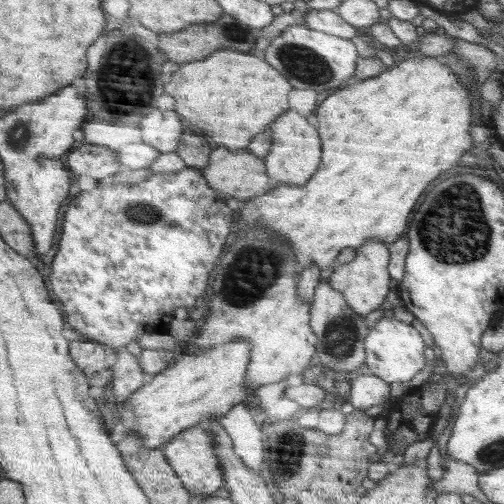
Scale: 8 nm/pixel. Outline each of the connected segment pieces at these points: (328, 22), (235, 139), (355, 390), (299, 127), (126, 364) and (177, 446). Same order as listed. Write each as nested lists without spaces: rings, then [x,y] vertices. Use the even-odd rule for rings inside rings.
[[[310,9],[304,16],[306,26],[317,31],[323,31],[331,35],[336,35],[345,39],[352,39],[354,36],[360,36],[358,27],[348,24],[340,15],[332,10]]]
[[[232,49],[219,50],[212,58],[182,66],[174,82],[168,84],[168,94],[178,100],[175,110],[232,152],[245,150],[256,134],[264,132],[268,124],[288,110],[291,90],[292,82],[270,64],[258,60],[251,52]]]
[[[368,373],[351,381],[350,403],[357,410],[382,405],[390,398],[390,383]]]
[[[288,110],[276,126],[270,126],[271,147],[265,156],[264,162],[267,167],[268,176],[279,184],[290,184],[290,186],[305,186],[306,182],[319,170],[320,166],[320,139],[316,130],[308,124],[306,117]]]
[[[126,347],[118,349],[117,353],[117,362],[112,366],[115,370],[113,392],[118,403],[128,403],[136,392],[150,384],[154,377],[144,370],[139,358]]]
[[[201,423],[184,430],[182,434],[166,444],[165,452],[171,465],[177,470],[192,494],[198,493],[212,497],[220,488],[226,486],[226,473],[224,473],[222,461],[216,453],[216,435],[211,426]]]

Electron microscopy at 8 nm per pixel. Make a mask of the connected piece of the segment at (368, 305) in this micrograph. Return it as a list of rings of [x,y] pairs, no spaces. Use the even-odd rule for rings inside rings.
[[[370,238],[357,248],[356,256],[351,262],[335,266],[334,273],[328,282],[344,296],[346,303],[356,311],[356,314],[365,316],[376,310],[384,302],[386,294],[390,292],[390,282],[393,279],[388,276],[389,268],[386,268],[389,266],[388,260],[391,260],[388,244],[382,239]]]

